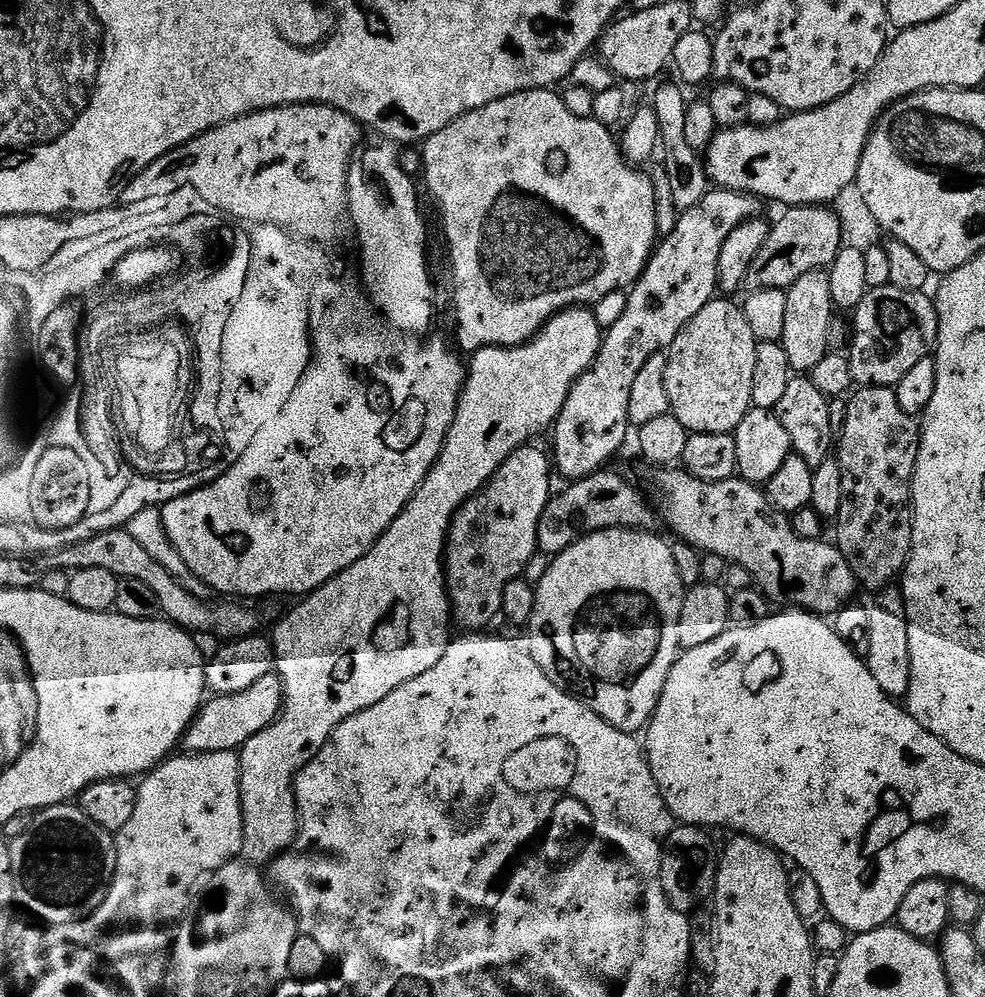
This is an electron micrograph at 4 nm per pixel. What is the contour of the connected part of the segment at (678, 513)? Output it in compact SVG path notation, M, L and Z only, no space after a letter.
M664 470L660 476L660 496L664 499L662 520L689 548L695 548L710 556L720 556L729 564L737 564L750 570L755 587L769 601L777 600L780 606L791 606L802 612L814 612L825 618L835 617L843 608L853 603L858 585L846 558L842 558L835 543L824 544L823 539L807 540L792 529L789 517L778 511L768 501L763 487L751 484L748 480L733 478L722 482L706 482L694 478L687 470Z

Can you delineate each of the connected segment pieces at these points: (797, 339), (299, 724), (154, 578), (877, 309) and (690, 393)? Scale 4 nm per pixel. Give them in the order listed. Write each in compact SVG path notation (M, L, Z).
M824 270L802 274L802 278L798 278L798 282L791 284L786 291L786 327L783 328L778 343L786 350L786 358L790 358L793 373L810 374L830 350L828 339L832 336L832 312L834 313L830 278Z
M581 306L579 308L567 308L566 311L553 316L541 328L540 333L527 344L520 344L516 348L483 348L482 351L475 353L471 357L472 365L470 363L467 365L466 379L464 387L460 389L460 401L456 404L454 422L450 426L448 437L440 451L440 457L430 470L430 474L422 482L422 486L418 486L418 490L412 495L410 502L402 510L402 514L398 514L398 518L394 518L394 522L382 534L382 538L378 538L376 545L365 556L358 558L358 562L354 562L354 566L342 570L342 574L338 574L333 580L326 582L320 588L314 589L313 592L307 593L299 602L293 603L296 605L277 622L276 629L270 632L274 653L274 671L284 683L284 706L278 720L275 720L266 730L254 734L250 738L250 742L246 742L238 749L240 758L240 805L242 806L242 822L244 823L244 851L242 856L248 863L257 866L271 865L273 860L277 860L280 855L288 851L292 843L296 841L296 835L300 832L300 811L296 805L296 776L323 750L328 739L334 734L334 730L338 730L338 726L342 726L342 722L346 722L346 718L354 718L354 714L358 714L362 710L370 710L370 706L378 706L378 702L382 702L382 698L386 698L386 694L394 694L394 690L398 690L398 686L410 682L410 678L418 678L418 674L426 674L426 670L434 670L434 665L442 659L442 654L446 654L450 643L448 627L453 627L454 624L452 604L448 601L448 581L446 579L446 549L452 519L456 516L459 508L491 480L493 474L506 462L506 458L510 458L510 454L514 454L529 442L535 441L532 439L539 432L544 432L547 428L549 431L555 425L556 419L560 417L562 406L568 401L568 395L576 379L586 369L591 368L596 360L601 339L602 329L595 320L593 309L588 306Z
M127 527L106 530L89 540L78 542L69 548L62 548L58 553L60 559L59 567L64 570L110 570L118 579L134 578L138 582L146 582L146 586L158 597L158 606L161 613L171 623L183 628L189 634L196 632L217 632L221 636L221 641L231 642L242 636L255 636L260 624L260 620L248 608L239 608L239 603L224 602L217 608L211 608L207 604L207 599L190 594L175 580L150 554L146 554L146 549L141 546L135 538L130 538Z
M869 288L862 302L854 309L856 333L852 336L852 378L860 386L895 386L918 362L933 355L938 338L938 314L931 295L923 291L907 292L901 288Z
M713 298L712 301L674 338L666 350L666 394L670 398L671 415L686 426L689 433L706 434L735 433L742 418L752 408L752 383L754 382L754 358L757 340L746 323L743 307L731 304L728 298Z

